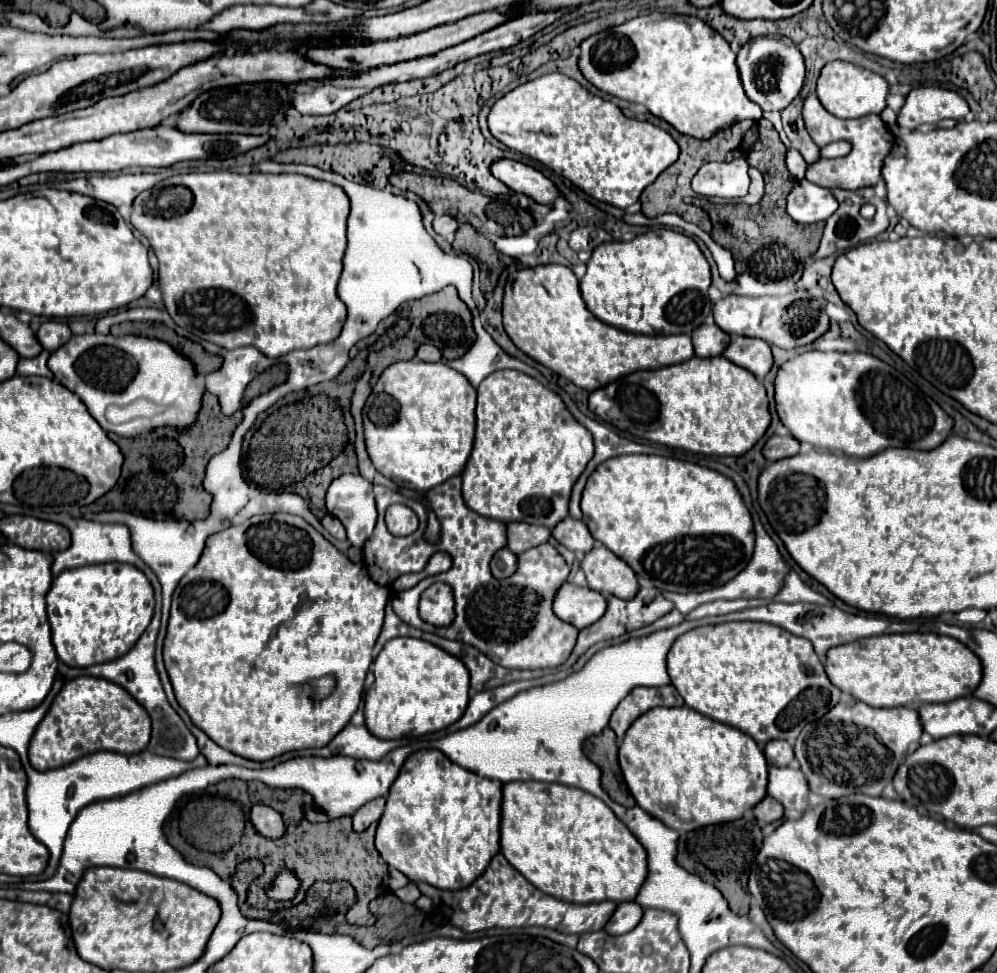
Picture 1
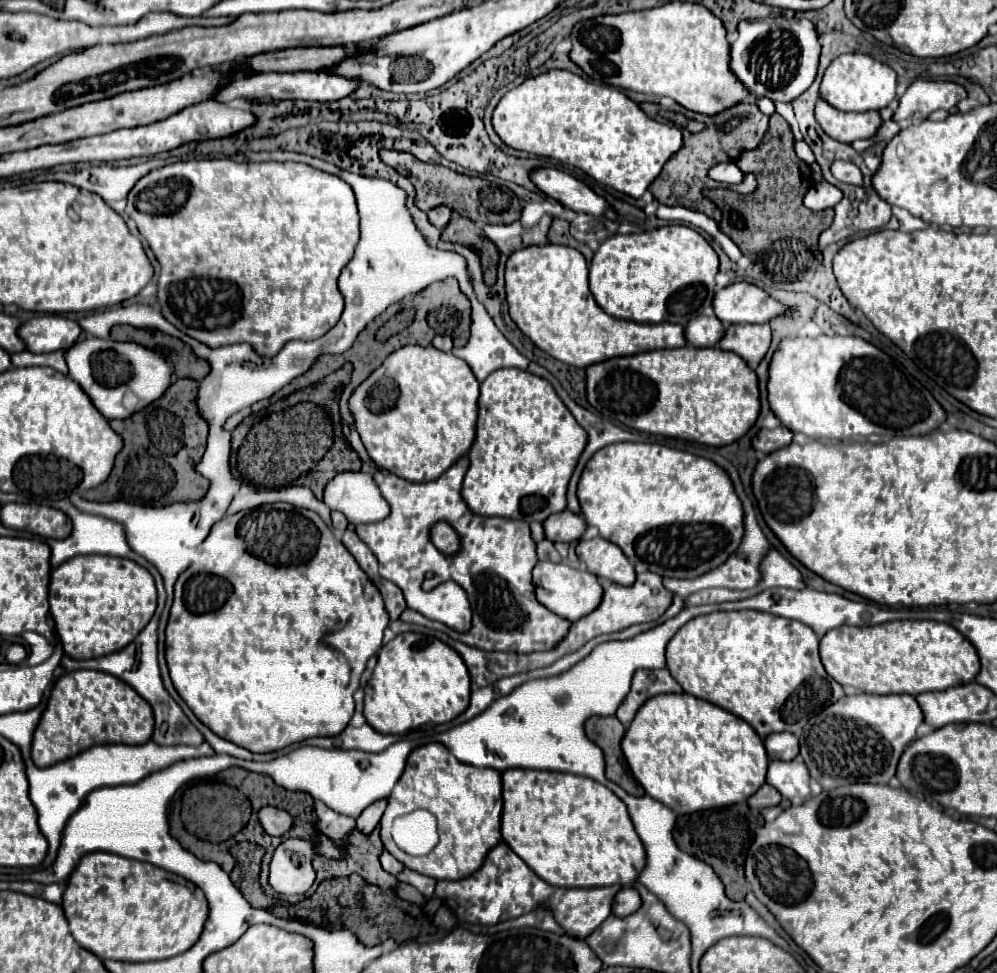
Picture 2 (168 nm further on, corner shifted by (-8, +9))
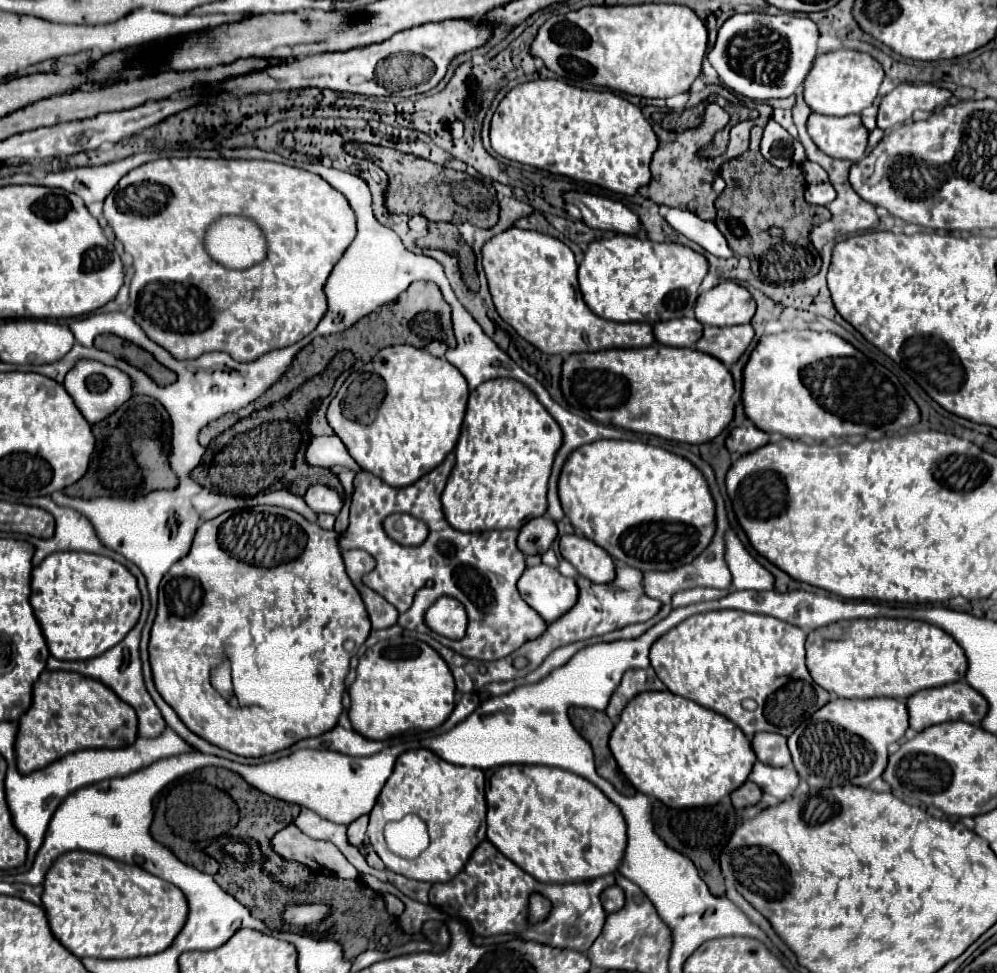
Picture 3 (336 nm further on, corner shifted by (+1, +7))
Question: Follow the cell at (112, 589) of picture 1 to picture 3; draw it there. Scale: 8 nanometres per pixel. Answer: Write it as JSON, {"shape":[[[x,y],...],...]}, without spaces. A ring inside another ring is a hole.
{"shape":[[[55,552],[33,568],[31,606],[51,656],[59,660],[89,660],[127,636],[137,624],[143,604],[137,578],[123,564],[99,554]]]}

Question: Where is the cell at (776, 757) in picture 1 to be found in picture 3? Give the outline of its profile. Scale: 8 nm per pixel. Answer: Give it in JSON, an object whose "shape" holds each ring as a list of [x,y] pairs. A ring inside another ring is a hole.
{"shape":[[[759,732],[751,740],[755,756],[759,762],[769,766],[787,766],[791,762],[791,754],[787,748],[787,738],[771,732]]]}

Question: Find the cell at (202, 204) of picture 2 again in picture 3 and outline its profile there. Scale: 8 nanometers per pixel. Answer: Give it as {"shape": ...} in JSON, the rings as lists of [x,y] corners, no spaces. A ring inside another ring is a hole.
{"shape":[[[195,156],[153,160],[153,162],[147,162],[135,170],[131,170],[129,174],[125,174],[119,180],[119,184],[113,188],[113,192],[105,198],[103,214],[105,214],[107,222],[113,226],[117,238],[123,242],[125,250],[133,256],[135,274],[131,278],[129,294],[131,294],[131,304],[137,310],[137,314],[135,314],[137,324],[147,332],[147,336],[151,340],[155,340],[165,350],[169,350],[175,358],[181,358],[181,360],[199,358],[201,354],[213,352],[213,350],[221,350],[221,352],[225,350],[237,362],[253,362],[255,358],[259,358],[275,348],[285,348],[289,344],[303,340],[323,320],[323,316],[327,312],[327,298],[323,292],[325,280],[329,278],[333,266],[339,262],[341,254],[347,250],[347,246],[353,242],[355,234],[357,234],[355,214],[353,214],[349,202],[331,184],[327,184],[321,176],[317,176],[313,172],[285,166],[285,164],[265,162],[265,160],[227,160],[227,158],[213,160],[213,158],[195,158]],[[227,214],[251,218],[259,226],[259,230],[263,230],[263,236],[267,238],[267,262],[259,262],[259,266],[251,266],[251,270],[221,270],[217,266],[217,262],[211,262],[211,258],[207,258],[207,250],[203,250],[203,234],[207,234],[207,226],[211,226],[211,222],[217,222],[221,216],[227,216]]]}

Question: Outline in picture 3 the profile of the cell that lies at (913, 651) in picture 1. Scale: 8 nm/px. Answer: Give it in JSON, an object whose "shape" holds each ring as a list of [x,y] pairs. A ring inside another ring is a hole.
{"shape":[[[843,620],[809,632],[805,648],[813,680],[841,698],[909,698],[923,688],[959,682],[967,672],[959,644],[939,626],[921,620]]]}

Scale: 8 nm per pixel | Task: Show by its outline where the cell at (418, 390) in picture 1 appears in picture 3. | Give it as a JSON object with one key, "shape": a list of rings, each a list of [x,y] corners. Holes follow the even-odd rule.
{"shape":[[[409,344],[379,350],[371,360],[371,370],[387,382],[387,394],[379,402],[375,422],[363,426],[363,422],[343,418],[343,394],[347,394],[347,386],[341,386],[331,400],[327,420],[363,470],[379,476],[389,486],[403,488],[437,468],[453,452],[465,416],[469,386],[451,362]]]}

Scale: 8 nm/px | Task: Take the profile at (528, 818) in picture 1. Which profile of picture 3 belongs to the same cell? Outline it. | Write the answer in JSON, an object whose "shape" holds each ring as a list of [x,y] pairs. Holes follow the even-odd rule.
{"shape":[[[497,766],[485,776],[487,838],[535,880],[571,884],[619,870],[627,848],[625,820],[595,784],[547,766]]]}

